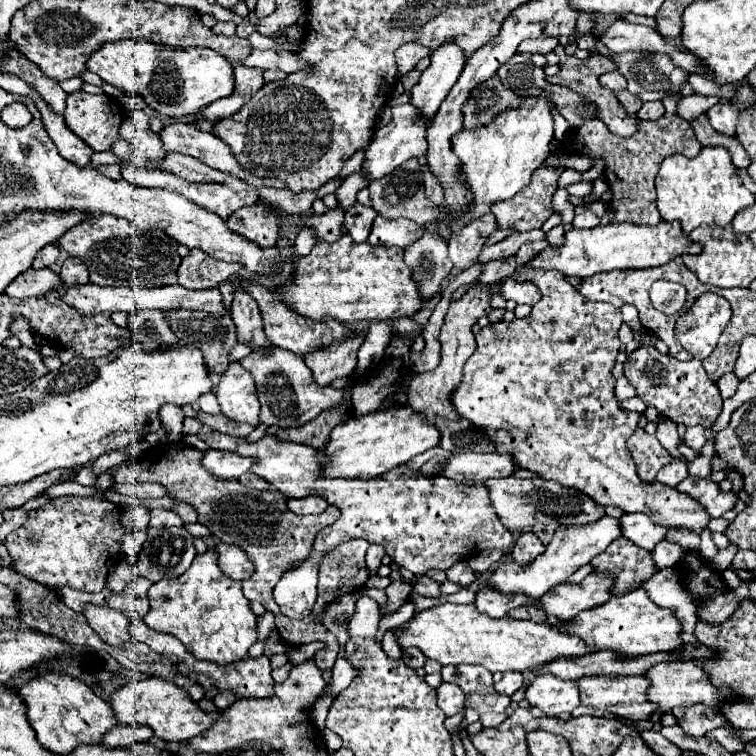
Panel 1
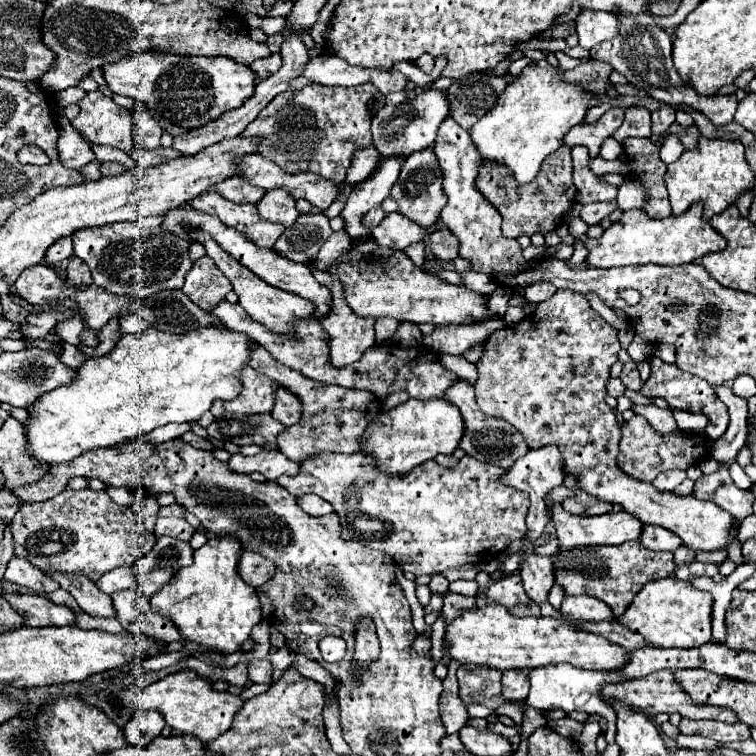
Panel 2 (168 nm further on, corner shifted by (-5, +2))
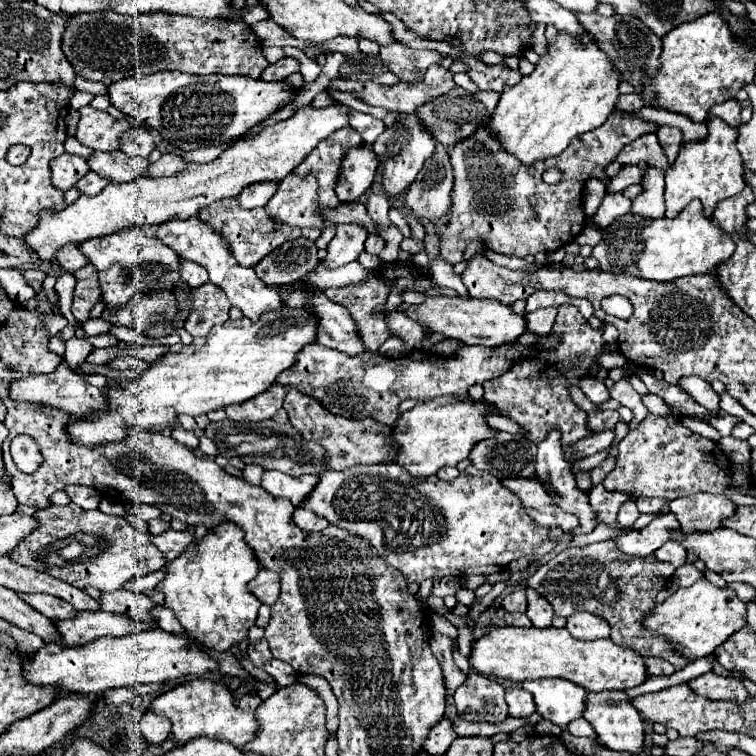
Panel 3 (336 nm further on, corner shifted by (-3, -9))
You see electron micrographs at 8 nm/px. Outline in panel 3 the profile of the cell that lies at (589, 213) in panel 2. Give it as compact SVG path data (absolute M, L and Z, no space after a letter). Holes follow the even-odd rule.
M614 192L614 194L606 194L604 202L600 204L598 212L594 218L590 218L592 222L600 224L602 228L606 228L608 224L612 224L616 218L624 216L632 206L632 200L626 198L622 192Z

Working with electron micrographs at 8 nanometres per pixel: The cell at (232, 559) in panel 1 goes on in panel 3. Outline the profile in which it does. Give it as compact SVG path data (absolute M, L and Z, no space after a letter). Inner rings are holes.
M262 568L260 574L256 576L256 580L252 580L250 590L252 590L252 594L256 594L256 598L262 604L272 606L280 596L280 574Z

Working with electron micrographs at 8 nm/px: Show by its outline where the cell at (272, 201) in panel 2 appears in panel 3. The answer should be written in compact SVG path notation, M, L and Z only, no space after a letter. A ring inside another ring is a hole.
M288 174L280 184L278 192L266 204L266 210L274 220L298 228L324 230L324 218L318 206L318 180L308 174L304 178Z

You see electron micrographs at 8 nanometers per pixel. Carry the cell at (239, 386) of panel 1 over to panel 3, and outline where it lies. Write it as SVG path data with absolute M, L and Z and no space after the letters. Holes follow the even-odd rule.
M276 382L272 388L268 388L268 392L262 392L258 396L254 396L252 400L228 406L224 410L226 410L228 418L236 420L236 422L246 422L246 420L248 422L260 422L260 420L268 420L268 418L272 418L282 408L286 392L288 390Z

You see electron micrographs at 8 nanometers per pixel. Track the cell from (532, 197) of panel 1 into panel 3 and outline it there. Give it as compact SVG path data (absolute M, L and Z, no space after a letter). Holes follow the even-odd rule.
M614 110L600 128L570 140L568 148L560 156L550 156L526 166L502 148L486 124L480 124L472 136L456 142L450 150L450 162L454 168L454 204L448 214L450 222L440 238L442 258L450 264L462 262L468 240L478 238L486 240L488 250L518 258L562 248L584 230L586 214L582 190L586 180L598 178L608 184L610 178L604 170L616 160L620 150L632 140L656 130L658 126L654 122L646 122L636 114L622 114ZM548 168L562 172L560 182L546 184L542 180L542 174Z

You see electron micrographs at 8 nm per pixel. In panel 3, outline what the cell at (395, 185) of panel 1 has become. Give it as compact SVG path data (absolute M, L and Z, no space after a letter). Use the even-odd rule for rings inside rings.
M436 144L434 154L424 162L424 168L420 170L416 182L406 190L406 208L414 212L418 218L436 220L442 218L452 206L452 166L448 160L448 152L444 146Z

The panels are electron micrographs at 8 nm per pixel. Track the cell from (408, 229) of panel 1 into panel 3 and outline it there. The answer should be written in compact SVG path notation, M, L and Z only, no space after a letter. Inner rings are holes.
M368 236L368 240L366 240L366 248L364 248L368 254L380 254L382 250L384 250L384 240L382 240L382 236Z

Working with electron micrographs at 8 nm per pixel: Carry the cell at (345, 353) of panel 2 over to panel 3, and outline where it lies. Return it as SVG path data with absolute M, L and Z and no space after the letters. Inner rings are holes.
M390 262L390 264L382 264L382 266L376 266L374 270L368 272L368 276L358 282L358 284L352 284L352 286L344 286L344 288L326 288L324 294L336 302L336 304L344 304L346 310L352 314L352 318L356 320L356 328L366 344L366 348L370 352L378 352L378 348L392 336L388 324L386 324L386 316L384 316L384 304L390 296L392 290L396 290L398 294L404 294L408 290L414 290L414 292L420 292L424 294L428 288L434 288L436 282L430 278L430 274L426 274L424 270L420 270L414 262Z

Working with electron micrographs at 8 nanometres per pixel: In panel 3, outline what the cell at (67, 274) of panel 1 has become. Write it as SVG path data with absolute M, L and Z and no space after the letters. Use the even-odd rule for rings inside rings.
M92 264L80 268L78 272L74 272L78 284L76 284L76 292L82 296L80 290L84 290L84 296L98 296L100 298L100 282L98 282L98 272Z

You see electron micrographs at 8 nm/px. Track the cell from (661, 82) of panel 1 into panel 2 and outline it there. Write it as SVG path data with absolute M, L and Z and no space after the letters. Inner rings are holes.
M642 13L642 17L620 17L622 21L622 33L614 41L606 41L602 45L596 45L590 49L592 59L600 59L612 65L614 71L622 73L634 87L644 89L650 97L668 103L668 105L690 105L696 111L702 111L714 125L728 125L734 121L734 113L738 107L736 95L722 95L722 97L702 97L694 91L694 87L688 87L674 63L672 63L672 39L670 35L660 29L648 13Z

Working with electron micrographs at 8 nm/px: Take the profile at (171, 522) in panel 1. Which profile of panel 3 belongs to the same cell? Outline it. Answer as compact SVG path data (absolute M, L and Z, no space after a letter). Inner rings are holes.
M166 530L158 536L152 536L152 542L158 546L158 550L164 554L166 560L174 560L184 552L184 548L194 540L194 536L188 530Z

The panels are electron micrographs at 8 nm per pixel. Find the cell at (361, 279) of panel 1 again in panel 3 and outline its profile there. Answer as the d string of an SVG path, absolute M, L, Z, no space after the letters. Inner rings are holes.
M438 296L438 298L426 298L426 302L420 306L402 304L402 310L412 320L428 324L432 328L432 332L440 332L440 334L454 338L454 340L460 340L464 344L502 346L502 344L516 342L528 330L526 316L512 312L510 306L506 306L494 298L474 300L474 298L458 298L458 296L454 296L454 298Z

